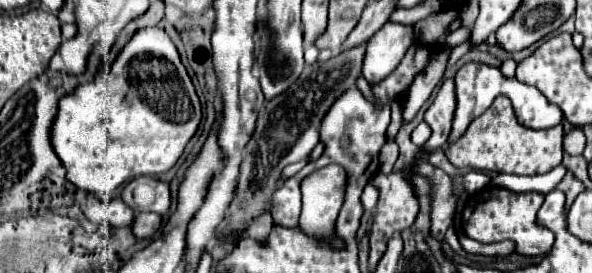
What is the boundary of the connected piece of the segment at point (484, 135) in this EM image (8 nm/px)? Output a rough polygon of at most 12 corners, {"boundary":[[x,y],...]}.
{"boundary":[[498,96],[458,142],[456,168],[544,174],[562,124],[530,130]]}

